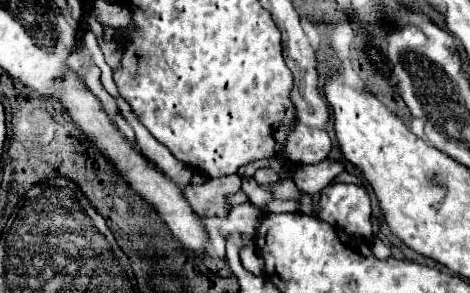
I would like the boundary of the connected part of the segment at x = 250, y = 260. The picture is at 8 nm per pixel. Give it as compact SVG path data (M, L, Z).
M243 247L239 251L239 257L247 271L253 271L253 275L263 275L263 259L255 247Z

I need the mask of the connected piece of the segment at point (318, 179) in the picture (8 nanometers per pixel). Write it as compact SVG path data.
M325 159L317 165L303 165L295 171L293 181L295 185L309 195L315 195L321 191L321 187L325 187L331 179L335 179L337 175L341 175L345 171L345 165L341 161L333 161L333 159Z

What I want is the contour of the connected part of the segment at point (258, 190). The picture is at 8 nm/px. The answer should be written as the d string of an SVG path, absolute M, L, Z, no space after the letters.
M243 179L243 187L241 187L247 195L249 195L249 201L251 201L251 205L255 205L255 207L259 207L259 209L263 209L273 197L265 191L265 187L261 187L261 185L257 185L255 183L255 179Z

